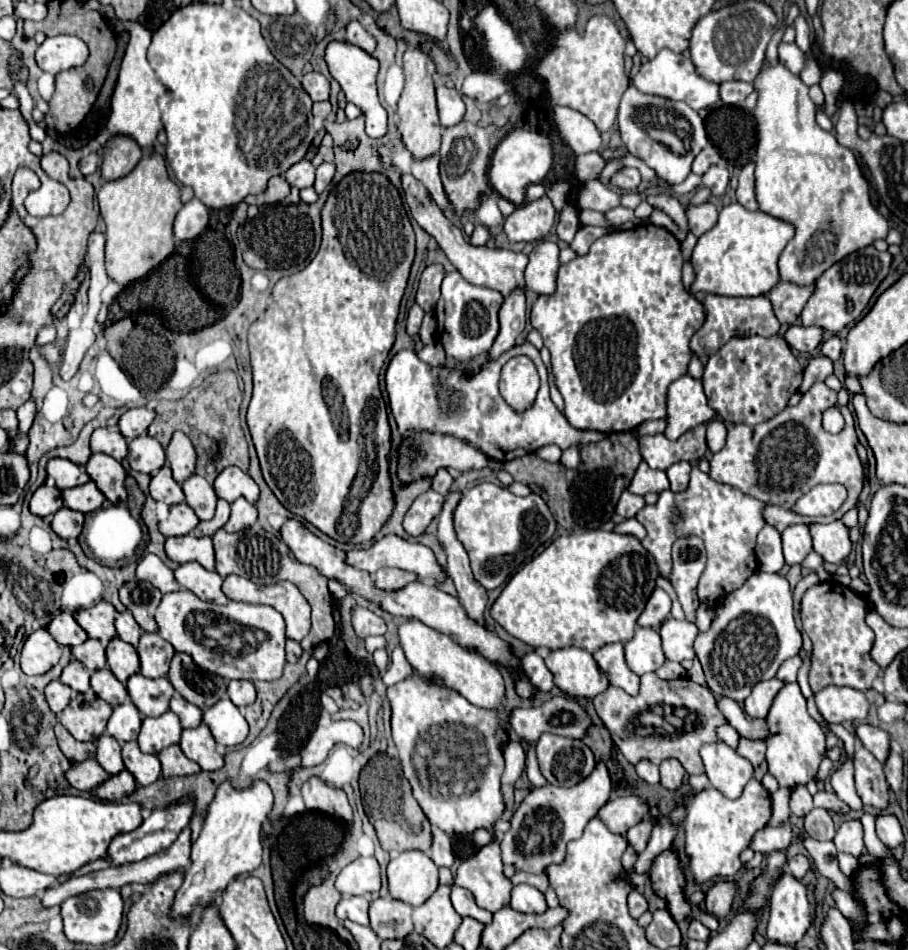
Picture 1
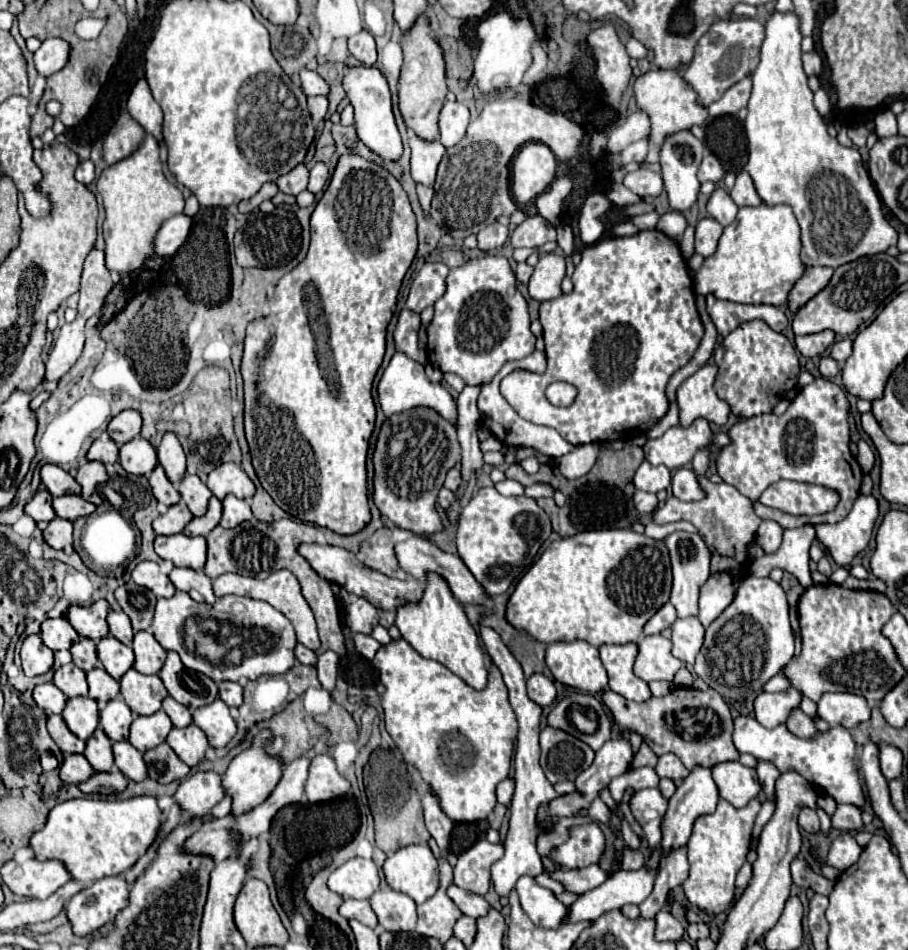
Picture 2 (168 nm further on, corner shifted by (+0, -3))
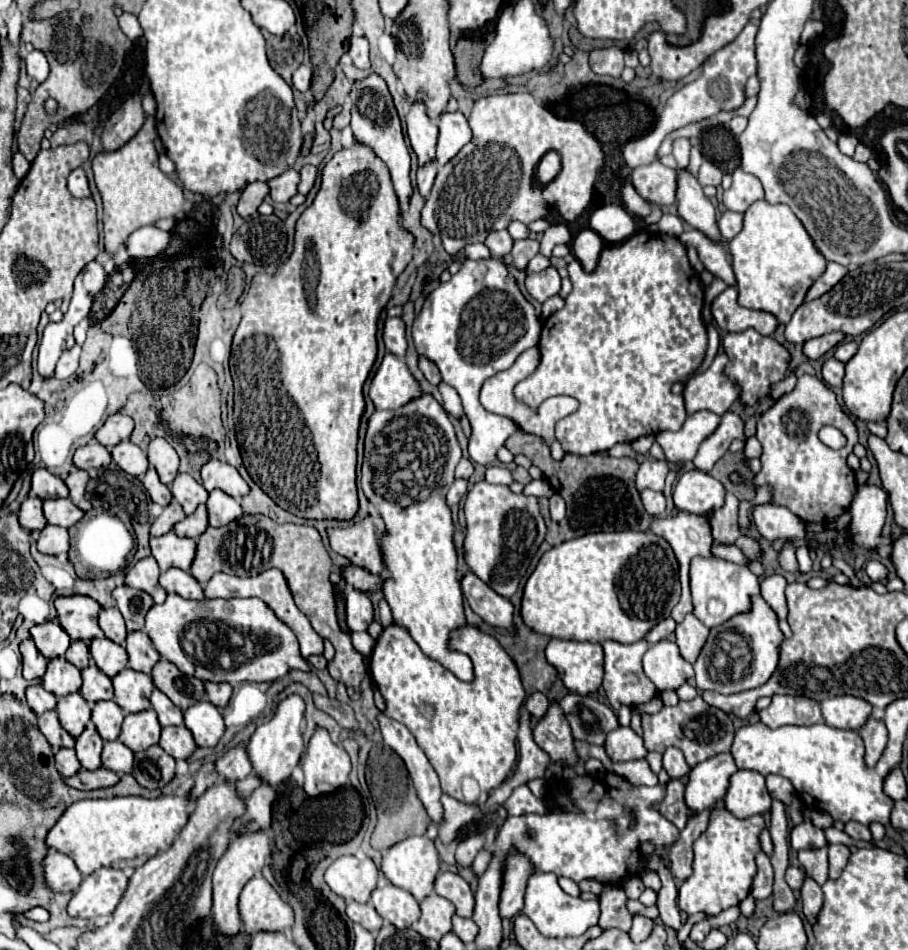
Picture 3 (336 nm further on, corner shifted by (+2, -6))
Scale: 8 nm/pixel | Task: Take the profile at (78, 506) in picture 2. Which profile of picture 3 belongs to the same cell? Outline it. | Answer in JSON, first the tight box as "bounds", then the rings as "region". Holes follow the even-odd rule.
{"bounds":[44,498,84,528],"region":[[[62,498],[46,500],[44,510],[46,510],[48,524],[56,524],[56,526],[62,526],[62,528],[74,526],[84,516],[84,510],[76,508],[70,500],[62,500]]]}

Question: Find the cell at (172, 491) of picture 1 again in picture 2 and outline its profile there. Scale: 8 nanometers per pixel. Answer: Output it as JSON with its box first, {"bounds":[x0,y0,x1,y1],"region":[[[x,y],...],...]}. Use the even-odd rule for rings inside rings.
{"bounds":[150,465,180,505],"region":[[[156,465],[156,469],[152,471],[150,475],[150,485],[152,485],[152,491],[154,491],[154,497],[156,501],[164,503],[164,505],[174,505],[180,501],[180,493],[174,489],[174,485],[168,481],[164,469],[160,465]]]}

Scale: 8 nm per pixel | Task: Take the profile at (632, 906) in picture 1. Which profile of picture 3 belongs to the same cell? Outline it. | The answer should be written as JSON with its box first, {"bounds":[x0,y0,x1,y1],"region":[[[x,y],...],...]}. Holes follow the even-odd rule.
{"bounds":[598,886,632,930],"region":[[[612,886],[608,892],[604,892],[600,896],[600,908],[602,908],[602,914],[600,914],[600,922],[598,926],[602,930],[606,928],[620,928],[620,930],[630,930],[632,926],[632,914],[628,912],[626,908],[626,894],[620,886]]]}

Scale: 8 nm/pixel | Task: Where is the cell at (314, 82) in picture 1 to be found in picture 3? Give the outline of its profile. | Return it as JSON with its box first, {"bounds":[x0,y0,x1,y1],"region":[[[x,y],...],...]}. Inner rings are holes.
{"bounds":[292,64,312,92],"region":[[[302,64],[302,66],[294,72],[292,82],[294,82],[294,88],[296,88],[296,90],[308,92],[310,86],[312,86],[312,66],[310,66],[310,64]]]}

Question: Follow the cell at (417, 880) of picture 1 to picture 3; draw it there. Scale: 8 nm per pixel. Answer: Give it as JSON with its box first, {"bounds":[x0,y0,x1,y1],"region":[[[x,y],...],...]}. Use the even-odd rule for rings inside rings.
{"bounds":[382,836,440,902],"region":[[[410,836],[394,844],[382,858],[382,872],[394,886],[410,892],[418,902],[422,902],[428,894],[434,892],[434,882],[440,872],[440,860],[434,842],[428,840],[428,836]]]}

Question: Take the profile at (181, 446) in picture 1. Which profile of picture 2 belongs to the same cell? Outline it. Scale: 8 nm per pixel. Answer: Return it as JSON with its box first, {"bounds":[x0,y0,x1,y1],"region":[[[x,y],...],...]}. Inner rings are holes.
{"bounds":[156,433,186,487],"region":[[[166,433],[162,437],[160,447],[156,449],[156,455],[158,455],[158,463],[164,467],[170,483],[174,487],[178,487],[182,477],[186,475],[186,457],[184,457],[178,437],[174,433]]]}

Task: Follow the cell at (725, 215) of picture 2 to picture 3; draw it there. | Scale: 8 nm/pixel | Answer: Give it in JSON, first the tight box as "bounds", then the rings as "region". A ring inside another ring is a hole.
{"bounds":[718,210,742,240],"region":[[[724,210],[720,220],[718,220],[718,228],[724,240],[734,238],[734,234],[738,234],[738,230],[742,230],[742,214],[732,212],[732,210]]]}

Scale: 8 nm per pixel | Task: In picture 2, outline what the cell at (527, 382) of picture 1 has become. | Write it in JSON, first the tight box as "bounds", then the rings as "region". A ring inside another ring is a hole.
{"bounds":[502,231,702,445],"region":[[[640,231],[632,237],[614,237],[614,239],[602,239],[590,247],[586,247],[582,251],[582,261],[576,265],[574,269],[574,275],[572,275],[572,283],[574,283],[574,291],[570,295],[562,295],[558,299],[552,299],[552,301],[544,301],[540,305],[540,323],[544,327],[544,341],[546,341],[546,357],[548,357],[548,369],[546,373],[542,375],[534,375],[534,373],[526,373],[522,369],[510,373],[504,383],[502,383],[502,395],[504,399],[516,409],[516,413],[532,423],[538,423],[538,425],[548,425],[548,427],[554,427],[568,443],[572,445],[588,445],[588,443],[596,443],[596,441],[602,441],[602,443],[608,443],[608,441],[616,441],[616,439],[622,439],[622,441],[628,441],[632,437],[638,437],[638,435],[644,435],[648,431],[648,427],[652,427],[654,423],[658,423],[666,413],[668,413],[668,399],[666,399],[666,383],[668,379],[678,371],[682,369],[694,355],[694,351],[698,349],[700,345],[700,339],[702,339],[702,321],[698,317],[698,311],[696,311],[696,297],[694,297],[694,283],[692,283],[692,277],[690,273],[686,273],[686,261],[680,253],[680,247],[674,239],[670,239],[666,233],[662,231]],[[554,381],[566,381],[570,385],[574,385],[578,389],[578,397],[574,401],[574,405],[570,407],[554,407],[546,397],[544,397],[544,391],[550,383]]]}

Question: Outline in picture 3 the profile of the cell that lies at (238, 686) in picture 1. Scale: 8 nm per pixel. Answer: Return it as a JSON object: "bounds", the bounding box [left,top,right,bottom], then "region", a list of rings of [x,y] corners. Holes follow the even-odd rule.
{"bounds":[206,682,232,710],"region":[[[208,682],[208,684],[206,684],[206,694],[208,694],[210,702],[212,702],[216,708],[224,710],[224,708],[228,706],[228,702],[230,702],[232,686],[230,686],[230,684],[226,684],[226,682],[222,682],[222,684]]]}

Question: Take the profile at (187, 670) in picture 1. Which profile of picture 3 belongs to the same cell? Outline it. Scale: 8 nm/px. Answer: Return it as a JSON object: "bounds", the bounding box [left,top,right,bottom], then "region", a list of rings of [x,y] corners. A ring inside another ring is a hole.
{"bounds":[152,658,208,710],"region":[[[160,658],[158,664],[154,666],[152,680],[154,680],[154,686],[160,692],[164,692],[180,710],[186,710],[200,700],[208,700],[206,690],[204,690],[204,682],[200,682],[194,676],[182,674],[166,658]]]}

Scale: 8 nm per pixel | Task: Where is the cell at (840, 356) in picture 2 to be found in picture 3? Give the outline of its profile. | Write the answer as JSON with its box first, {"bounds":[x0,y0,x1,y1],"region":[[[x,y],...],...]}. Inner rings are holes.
{"bounds":[834,342,858,362],"region":[[[842,342],[836,346],[836,352],[834,352],[834,358],[840,360],[840,362],[848,362],[854,354],[856,354],[856,348],[858,344],[856,342]]]}

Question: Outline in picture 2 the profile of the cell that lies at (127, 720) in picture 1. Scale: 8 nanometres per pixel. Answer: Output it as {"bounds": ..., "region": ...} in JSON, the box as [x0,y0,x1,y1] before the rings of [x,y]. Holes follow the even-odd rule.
{"bounds":[100,697,132,741],"region":[[[120,697],[108,701],[106,707],[100,709],[100,725],[108,735],[108,739],[112,741],[126,741],[130,723],[132,723],[132,711]]]}

